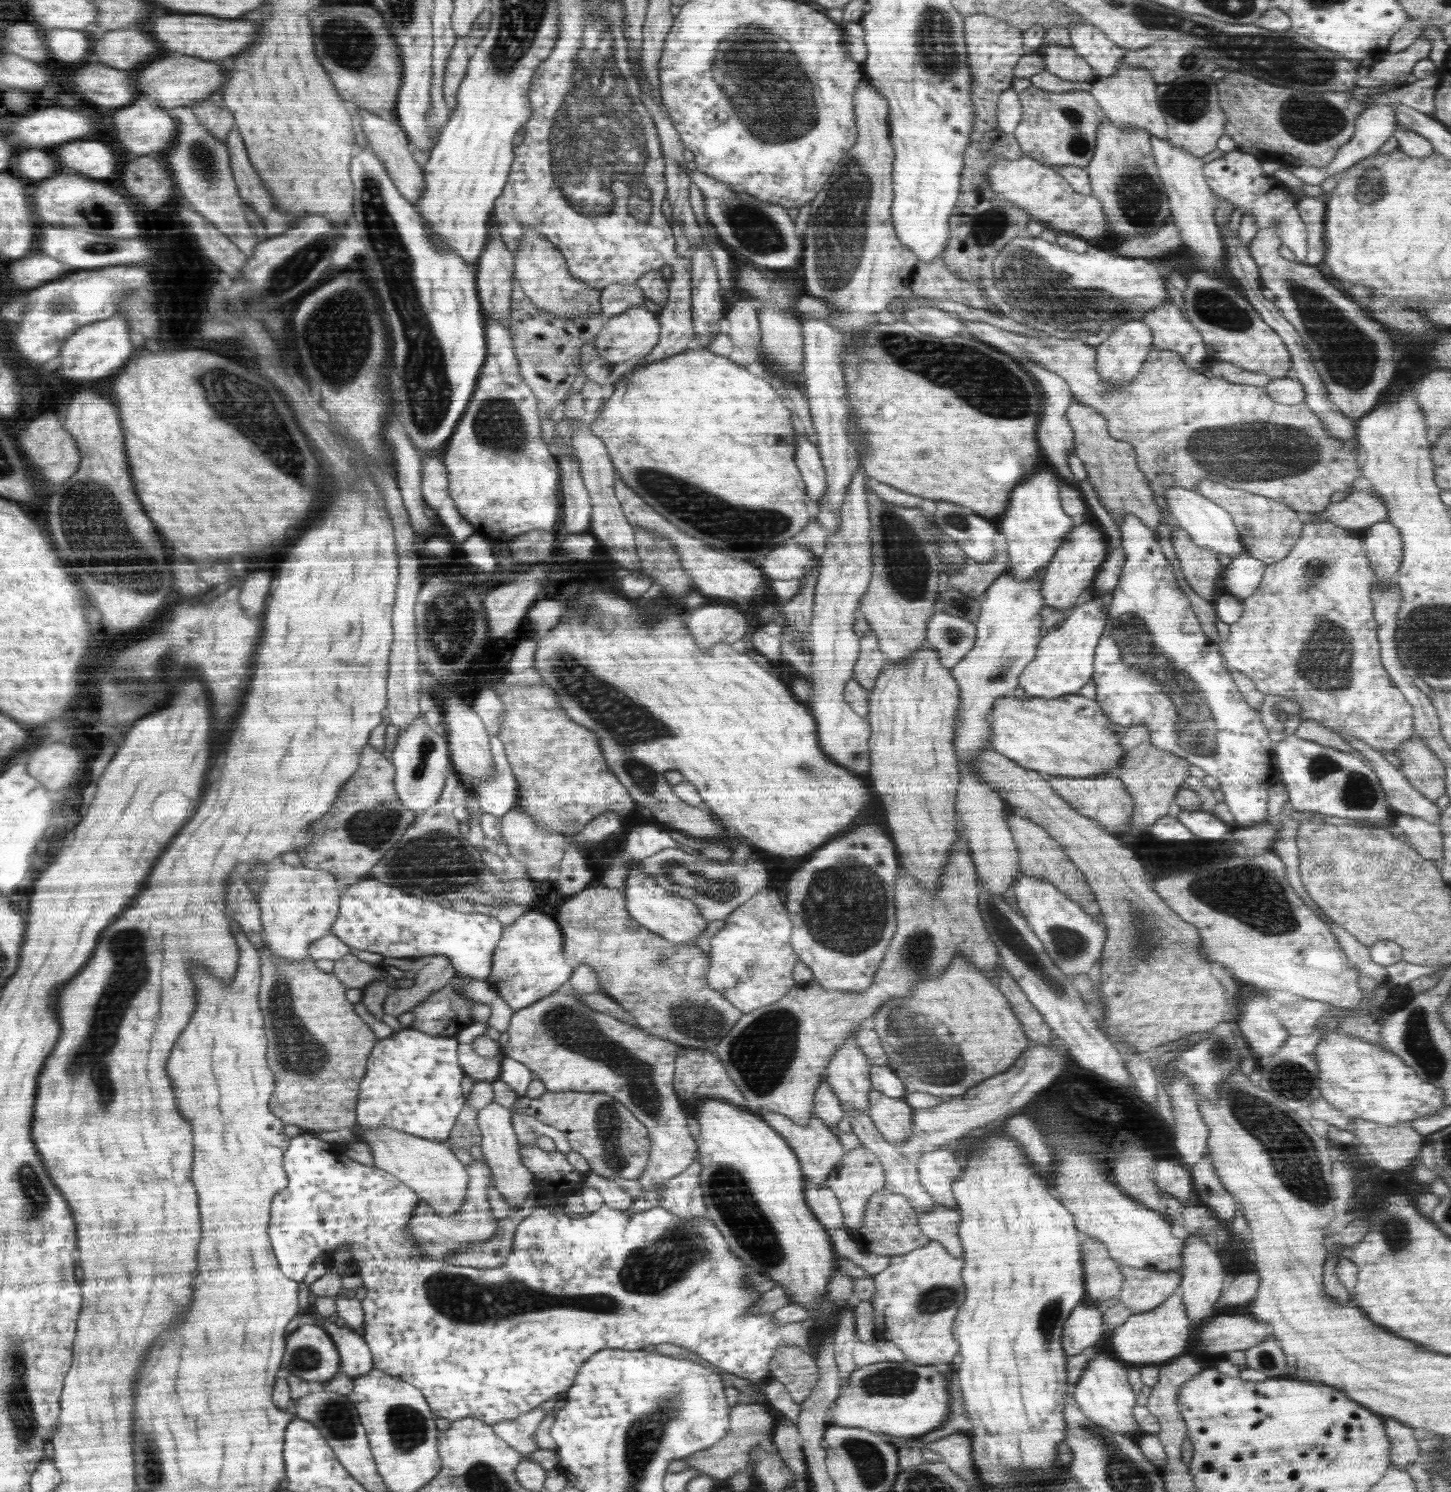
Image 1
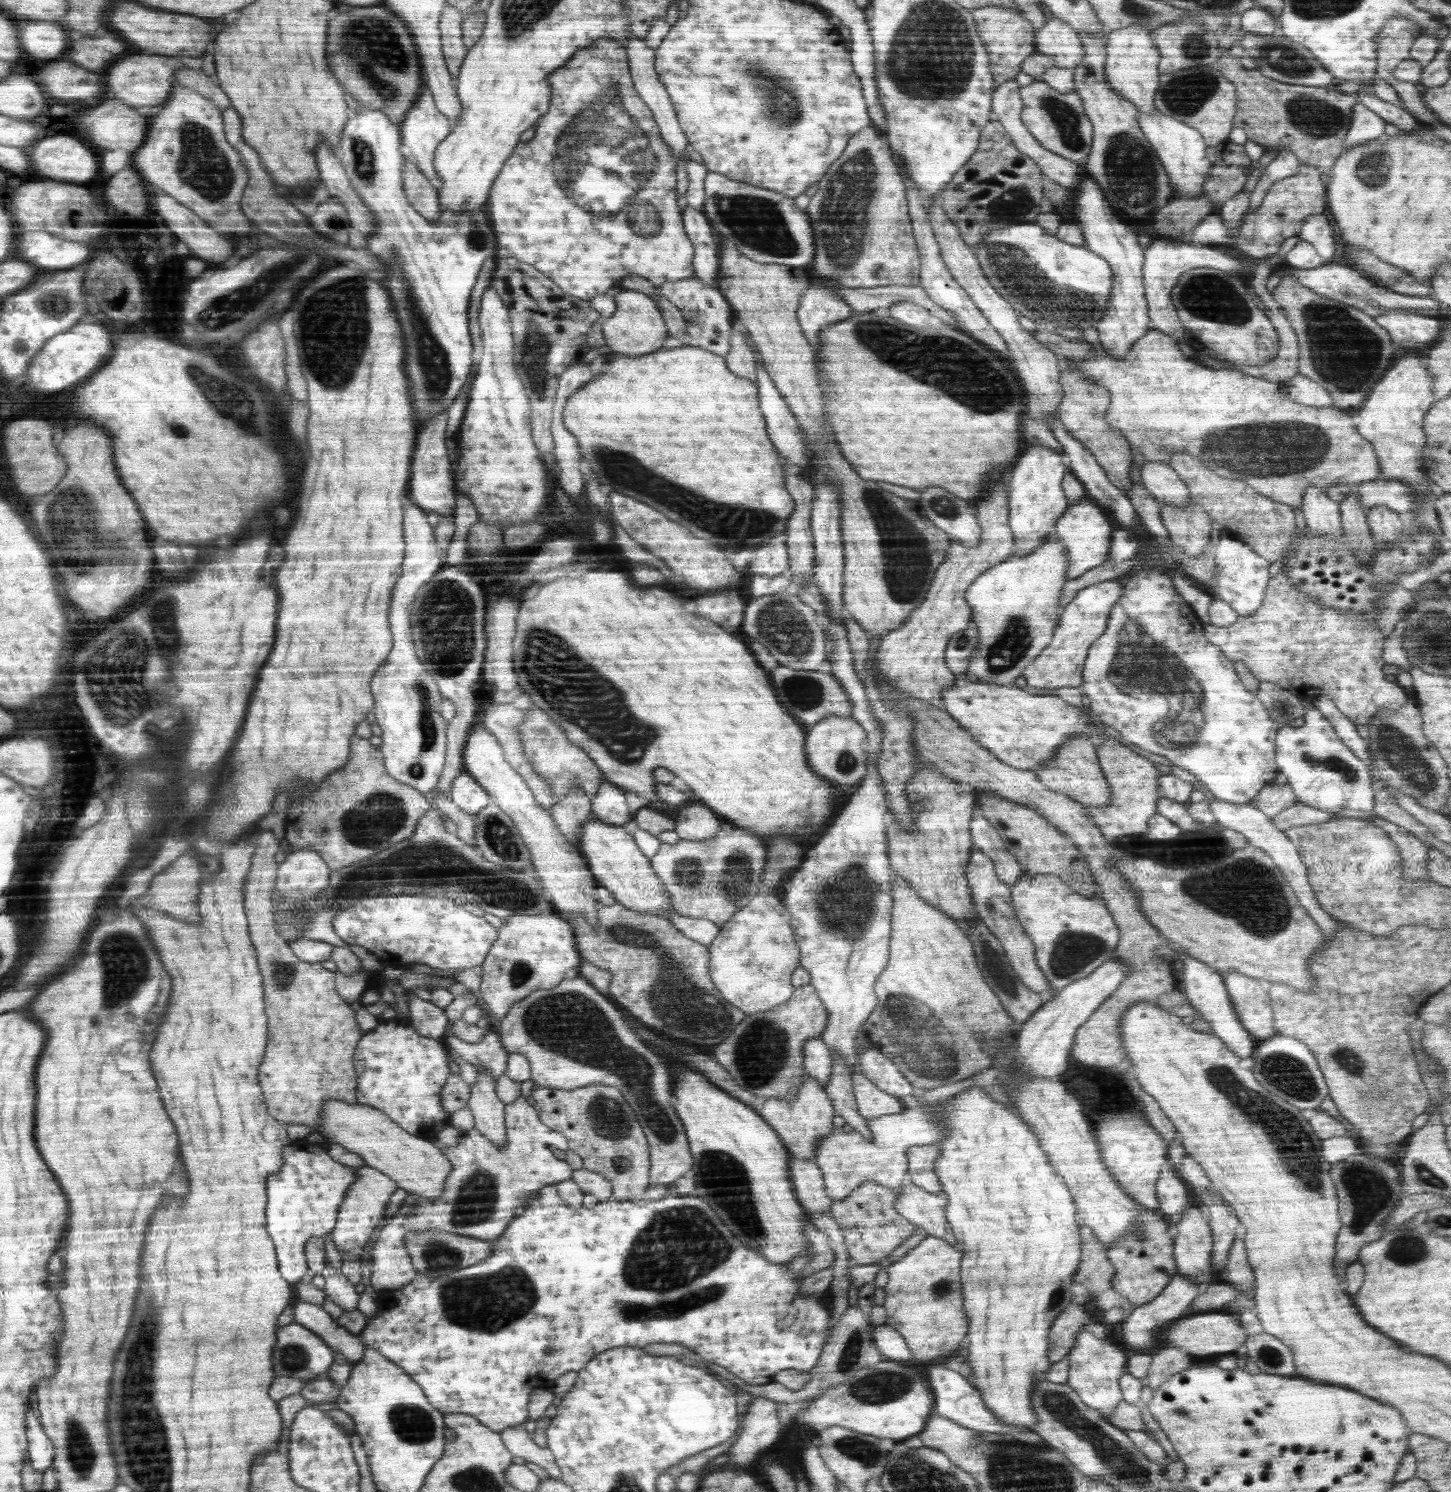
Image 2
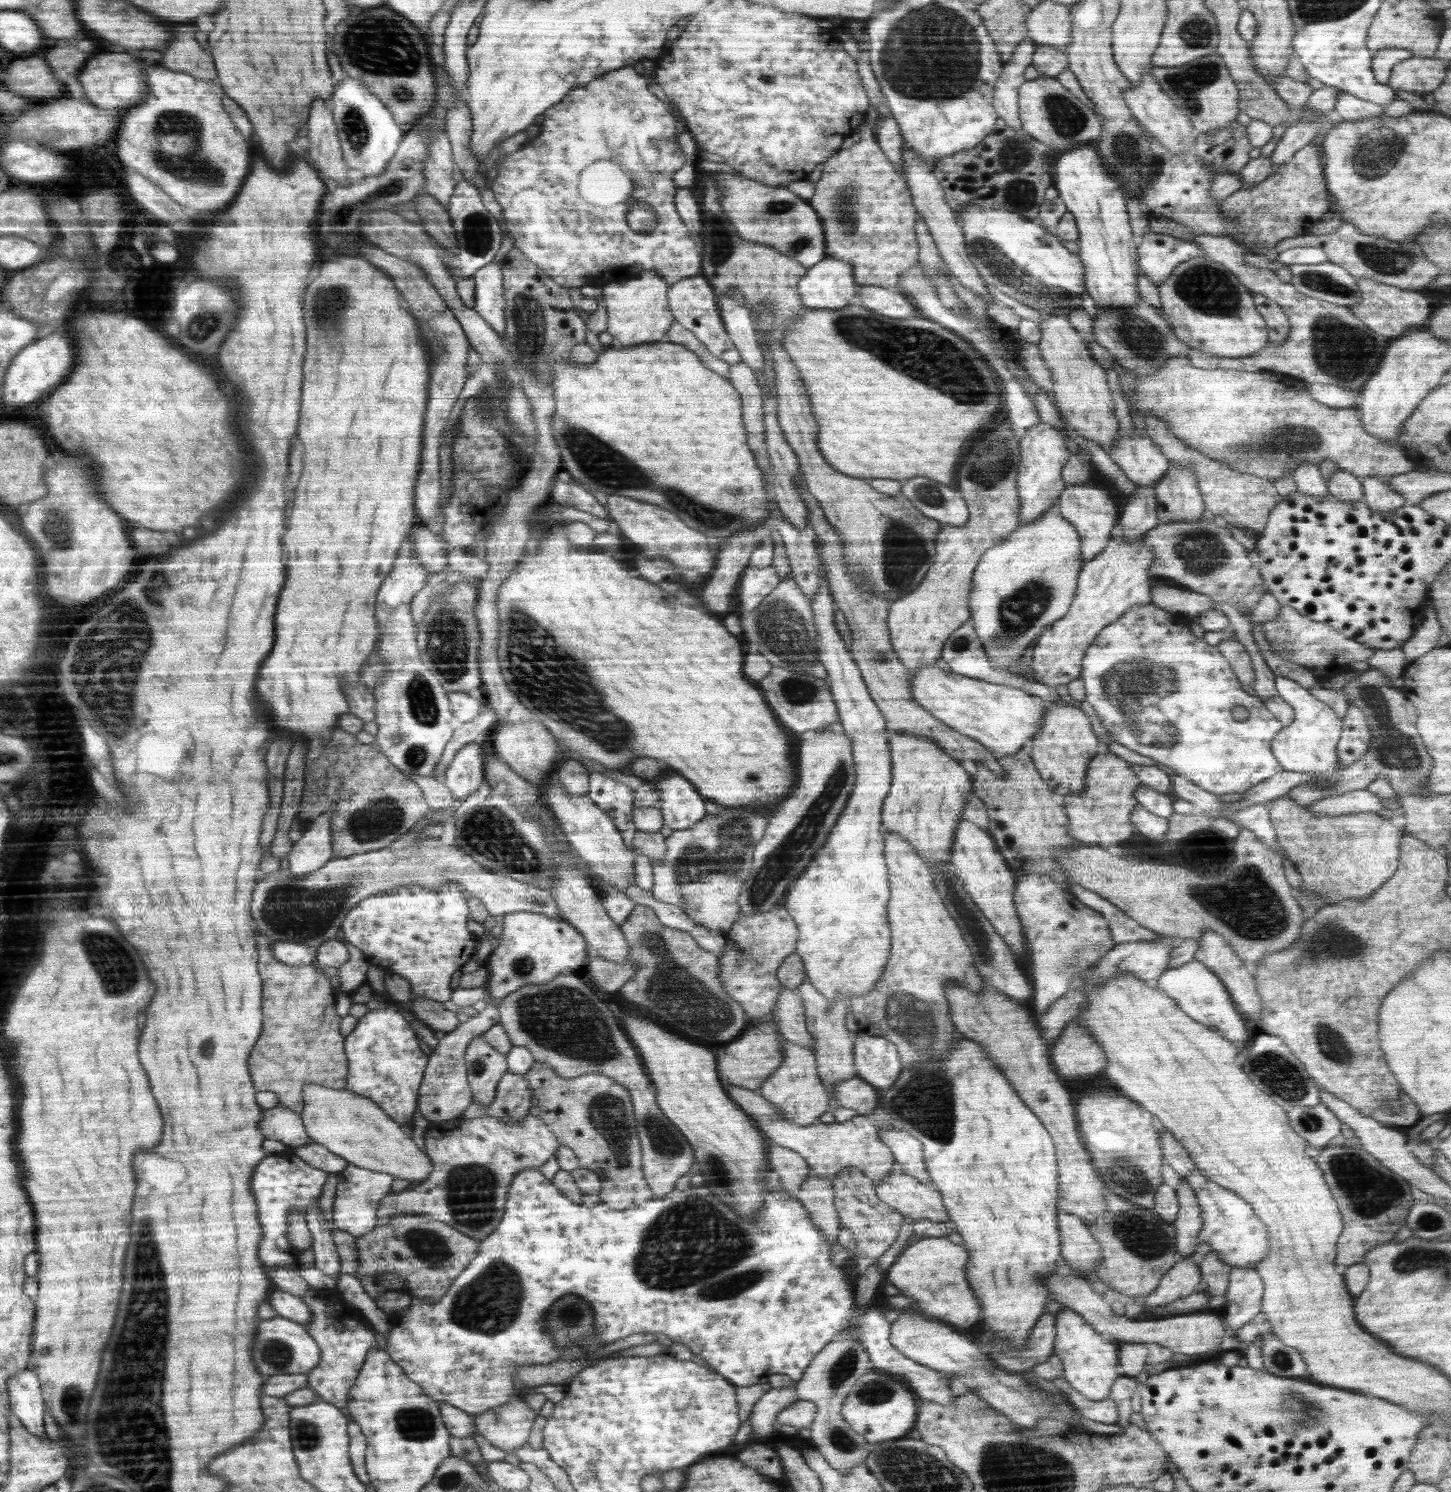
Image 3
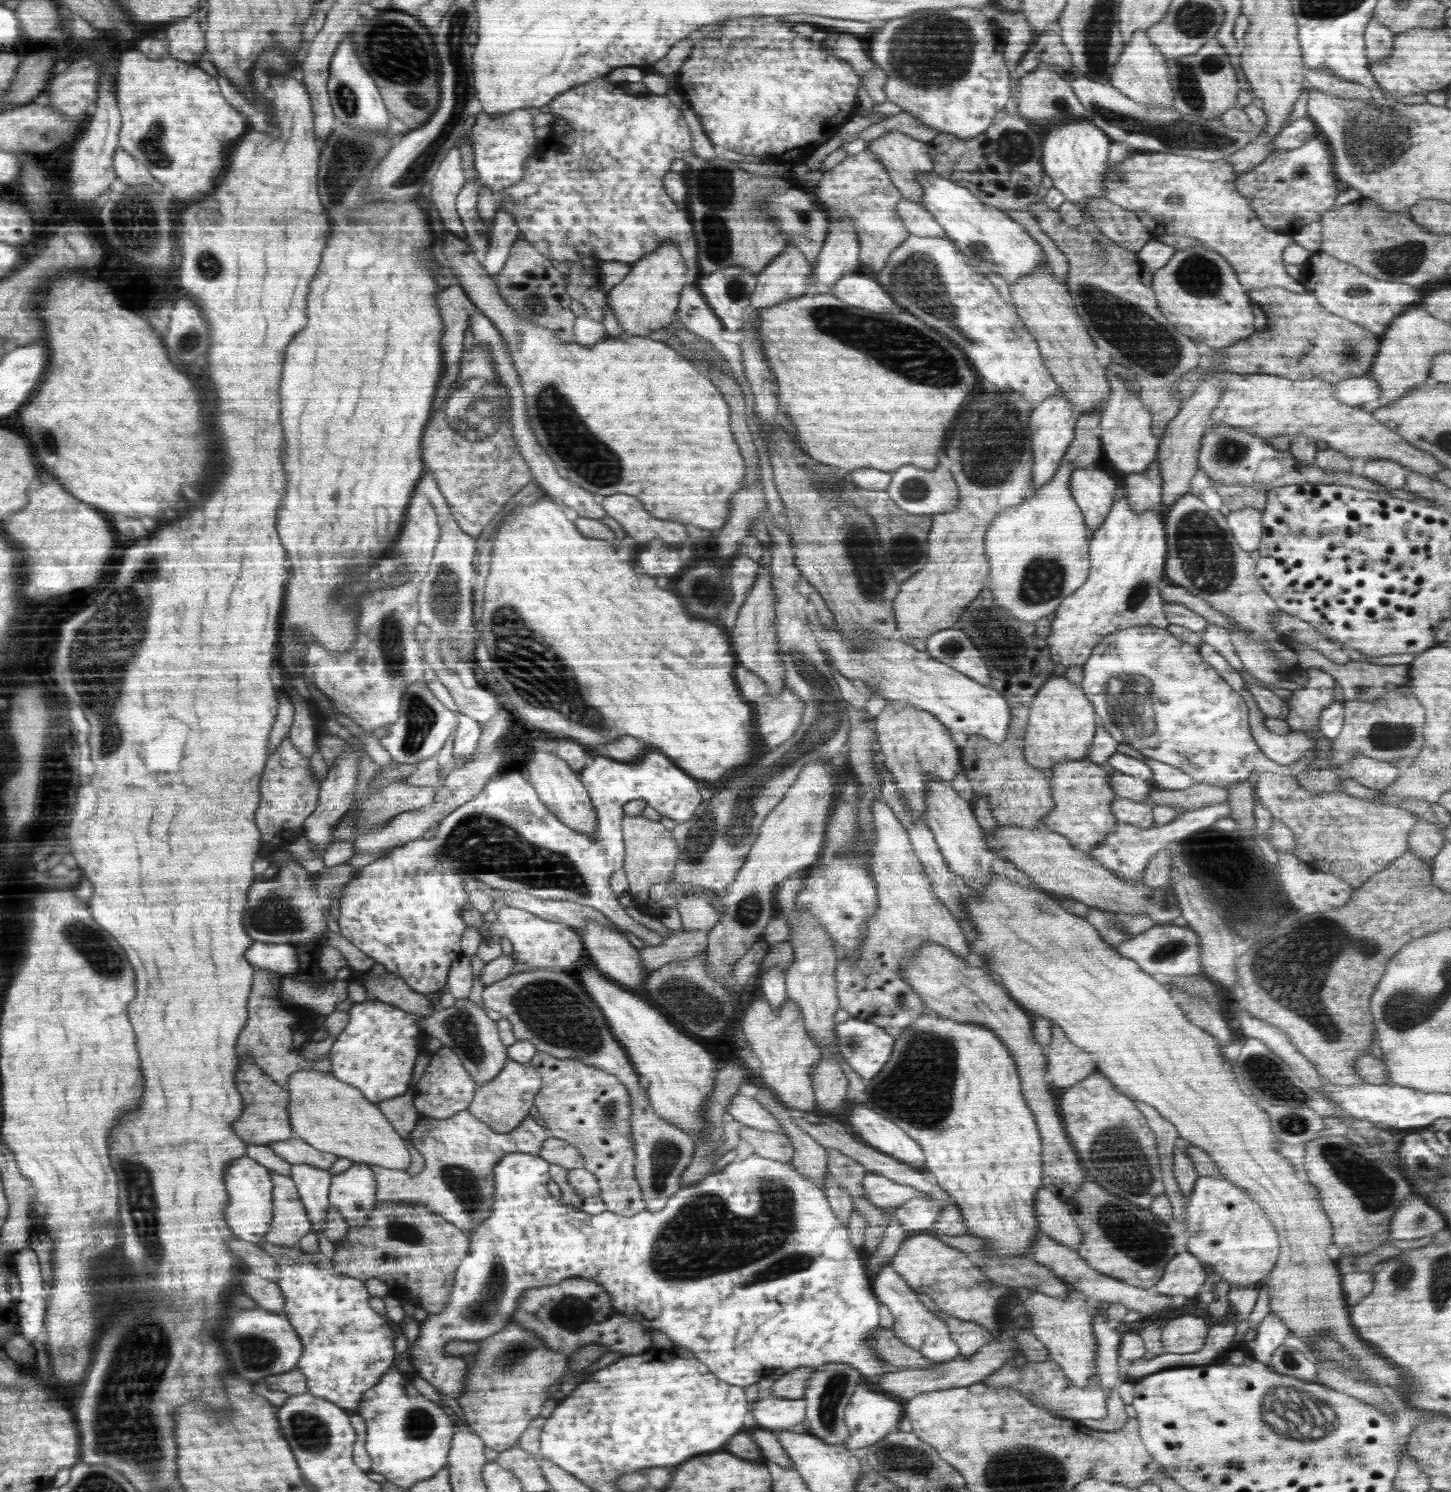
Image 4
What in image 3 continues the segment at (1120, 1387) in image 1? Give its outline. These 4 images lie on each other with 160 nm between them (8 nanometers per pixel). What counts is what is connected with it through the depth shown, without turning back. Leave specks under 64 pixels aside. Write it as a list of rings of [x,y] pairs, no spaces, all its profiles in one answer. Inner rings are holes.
[[[1066,1308],[1055,1312],[1054,1330],[1053,1354],[1062,1361],[1062,1375],[1069,1385],[1090,1400],[1108,1397],[1111,1386],[1117,1378],[1119,1343],[1103,1336],[1077,1312]]]

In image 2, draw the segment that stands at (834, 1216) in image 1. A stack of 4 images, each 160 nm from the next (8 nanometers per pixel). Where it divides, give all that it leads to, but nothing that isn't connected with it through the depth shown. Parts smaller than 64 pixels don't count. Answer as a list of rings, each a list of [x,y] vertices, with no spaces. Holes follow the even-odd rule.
[[[791,1154],[789,1174],[794,1190],[798,1193],[798,1200],[806,1210],[831,1214],[833,1199],[826,1194],[824,1175],[815,1161],[799,1159]]]

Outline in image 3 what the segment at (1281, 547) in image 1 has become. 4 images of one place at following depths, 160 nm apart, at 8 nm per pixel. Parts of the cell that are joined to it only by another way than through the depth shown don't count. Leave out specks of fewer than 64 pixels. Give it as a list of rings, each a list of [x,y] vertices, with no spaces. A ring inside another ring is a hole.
[[[1148,415],[1145,418],[1145,423],[1148,436],[1159,446],[1162,454],[1166,455],[1169,463],[1188,468],[1194,472],[1202,501],[1204,501],[1204,506],[1210,511],[1210,514],[1221,516],[1230,524],[1252,528],[1260,538],[1268,522],[1270,512],[1283,498],[1272,482],[1258,476],[1252,476],[1252,474],[1235,472],[1212,460],[1212,458],[1188,448],[1182,440],[1178,440],[1178,437],[1172,434],[1172,429],[1164,421],[1161,421],[1160,417]]]

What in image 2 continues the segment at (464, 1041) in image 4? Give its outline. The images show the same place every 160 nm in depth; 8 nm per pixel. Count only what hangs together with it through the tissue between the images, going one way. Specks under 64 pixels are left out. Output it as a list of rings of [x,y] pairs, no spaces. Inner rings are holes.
[[[478,1072],[478,1080],[471,1086],[471,1093],[467,1107],[473,1114],[473,1126],[476,1127],[486,1138],[489,1138],[500,1148],[506,1144],[505,1102],[502,1102],[496,1091],[495,1078],[488,1072]]]

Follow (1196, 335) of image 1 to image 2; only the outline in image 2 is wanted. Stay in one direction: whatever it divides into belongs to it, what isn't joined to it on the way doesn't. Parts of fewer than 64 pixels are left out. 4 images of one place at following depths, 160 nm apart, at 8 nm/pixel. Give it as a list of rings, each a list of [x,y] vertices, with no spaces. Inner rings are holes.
[[[1168,237],[1152,238],[1144,252],[1143,285],[1147,297],[1147,312],[1155,328],[1160,332],[1177,339],[1185,339],[1185,328],[1177,315],[1171,299],[1171,290],[1178,277],[1187,270],[1196,267],[1220,269],[1231,274],[1241,274],[1249,277],[1255,271],[1256,262],[1253,258],[1234,258],[1213,245],[1195,245],[1188,240],[1169,239]],[[1253,259],[1253,260],[1252,260]]]

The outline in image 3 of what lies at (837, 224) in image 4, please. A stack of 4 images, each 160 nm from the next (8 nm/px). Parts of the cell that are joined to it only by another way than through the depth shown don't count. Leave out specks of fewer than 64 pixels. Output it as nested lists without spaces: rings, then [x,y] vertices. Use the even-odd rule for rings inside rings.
[[[824,258],[800,280],[799,294],[806,309],[844,308],[856,296],[853,266],[838,258]]]

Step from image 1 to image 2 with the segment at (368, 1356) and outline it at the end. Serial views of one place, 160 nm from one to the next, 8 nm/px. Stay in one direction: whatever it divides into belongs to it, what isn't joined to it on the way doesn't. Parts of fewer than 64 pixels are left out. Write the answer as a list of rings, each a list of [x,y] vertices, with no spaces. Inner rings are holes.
[[[298,1299],[293,1302],[293,1310],[294,1323],[309,1327],[314,1334],[320,1335],[334,1351],[344,1355],[353,1366],[361,1361],[365,1347],[360,1336],[338,1325],[336,1319],[326,1313],[322,1306]]]

